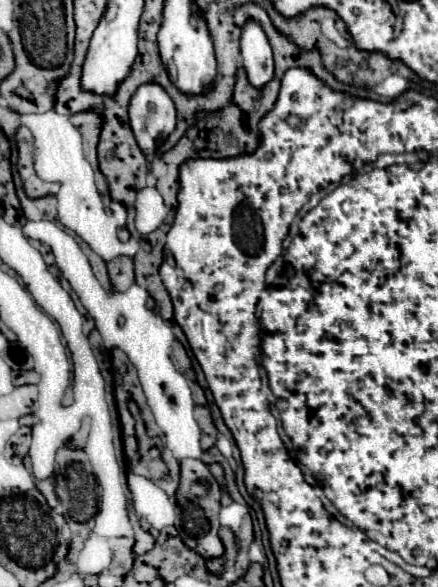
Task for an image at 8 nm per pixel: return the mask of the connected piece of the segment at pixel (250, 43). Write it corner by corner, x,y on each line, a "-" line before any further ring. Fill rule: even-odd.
253,18
241,28
241,56
249,82
255,88
265,86
273,78
273,54
261,24

